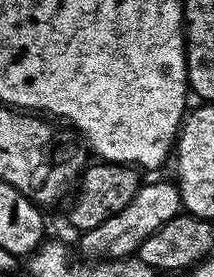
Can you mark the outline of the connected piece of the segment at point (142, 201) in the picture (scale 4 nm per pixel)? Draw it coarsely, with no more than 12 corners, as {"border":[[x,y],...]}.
{"border":[[176,181],[138,185],[123,212],[80,235],[90,258],[127,258],[182,213]]}

